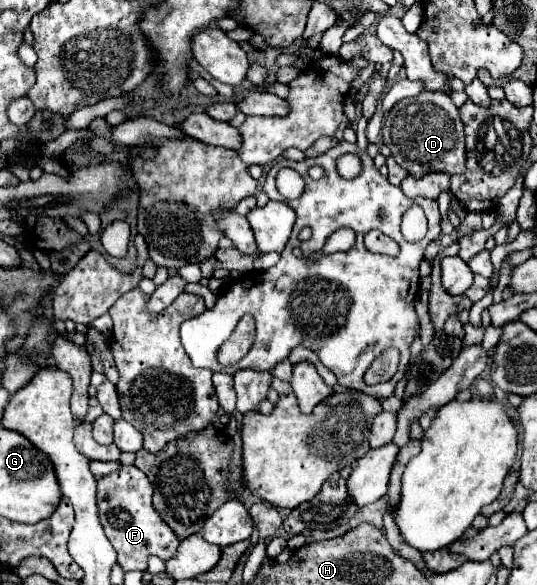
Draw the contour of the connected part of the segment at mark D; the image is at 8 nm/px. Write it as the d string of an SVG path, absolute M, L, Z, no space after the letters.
M424 91L412 99L402 99L396 103L396 107L384 115L382 137L384 145L390 147L396 163L414 177L422 177L430 171L444 171L450 175L464 173L464 127L458 115L458 107L442 91Z

